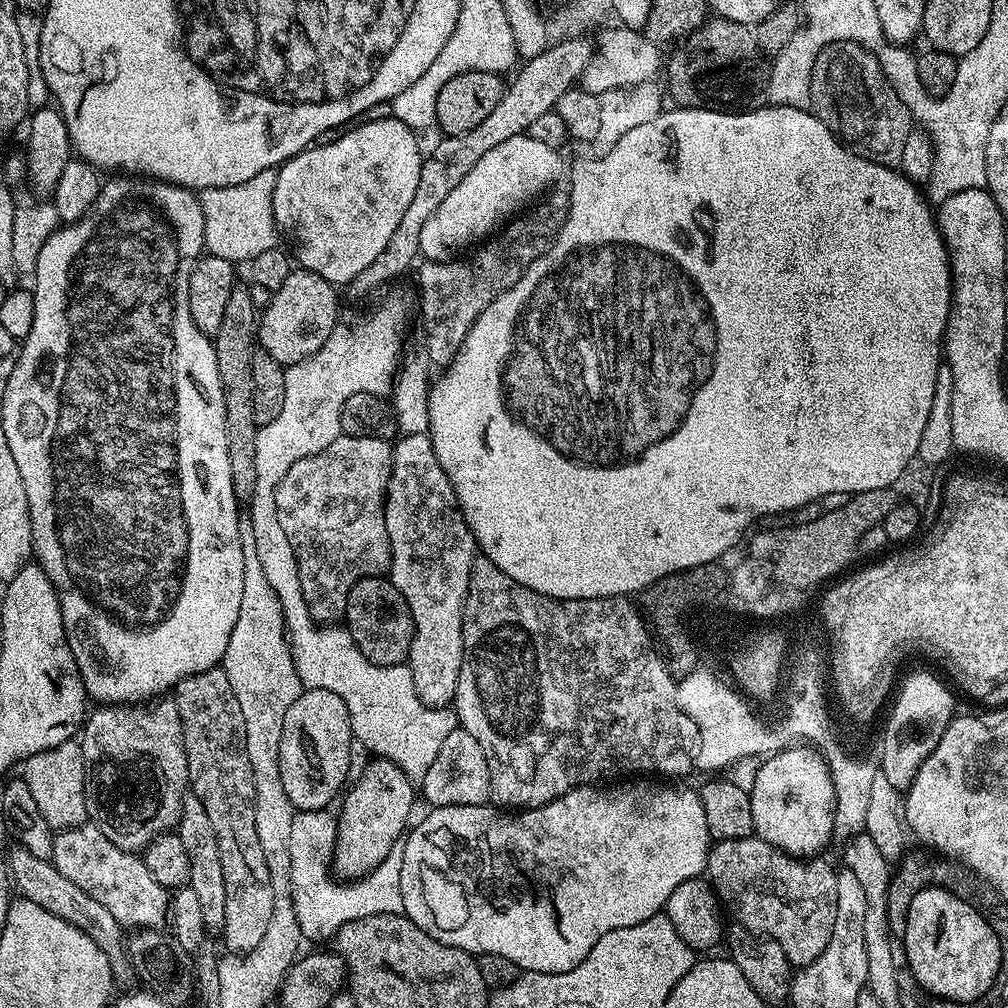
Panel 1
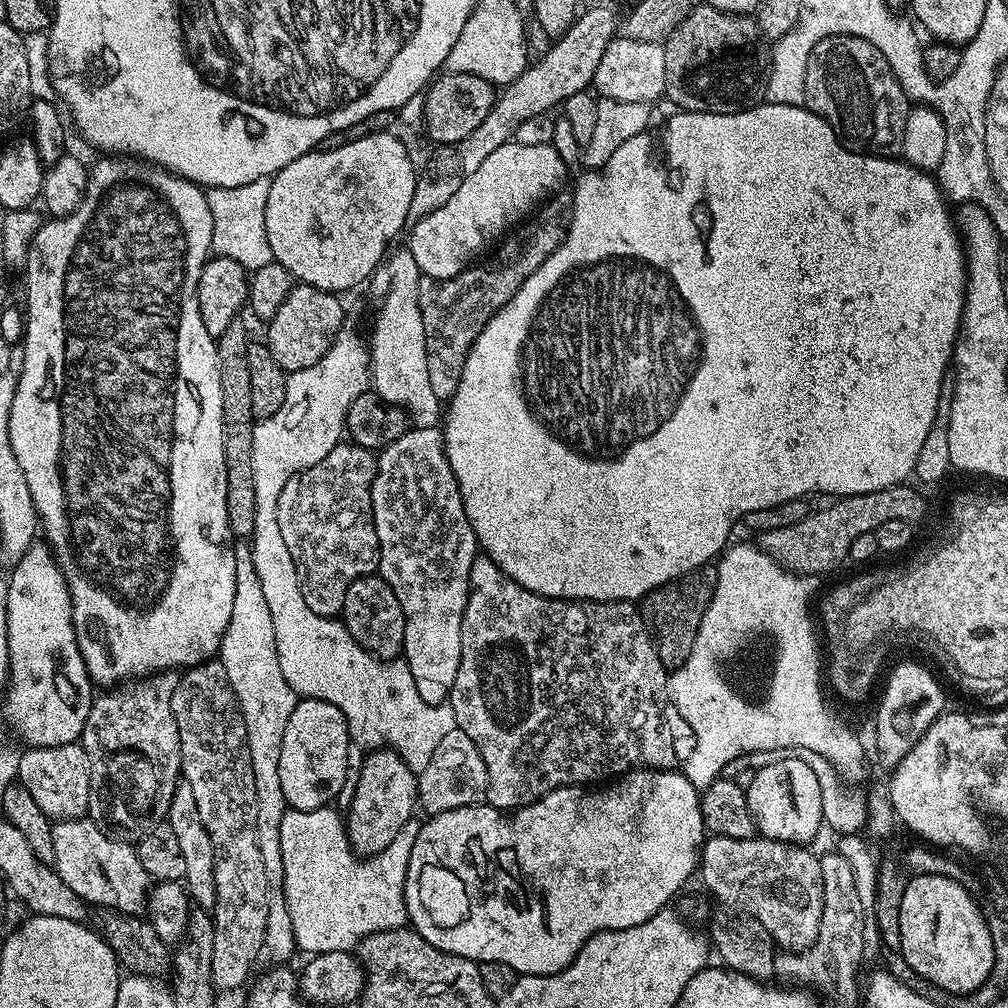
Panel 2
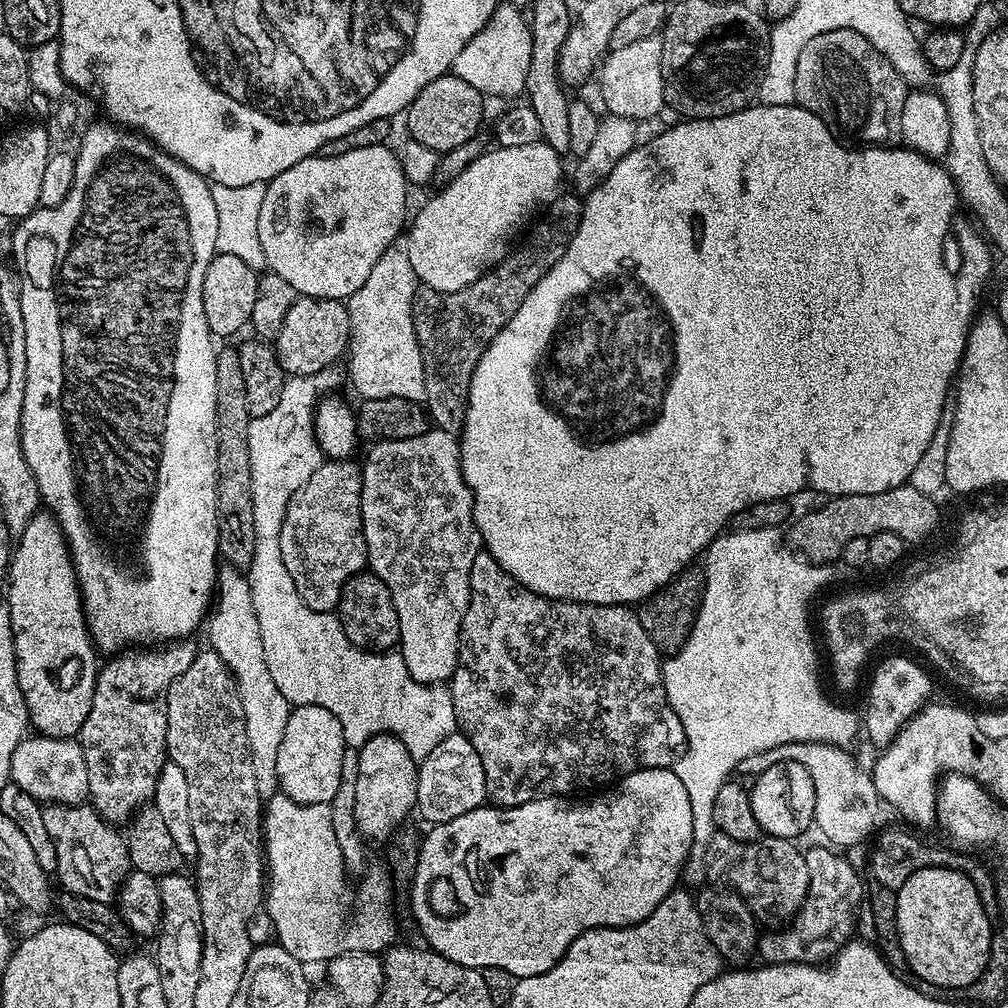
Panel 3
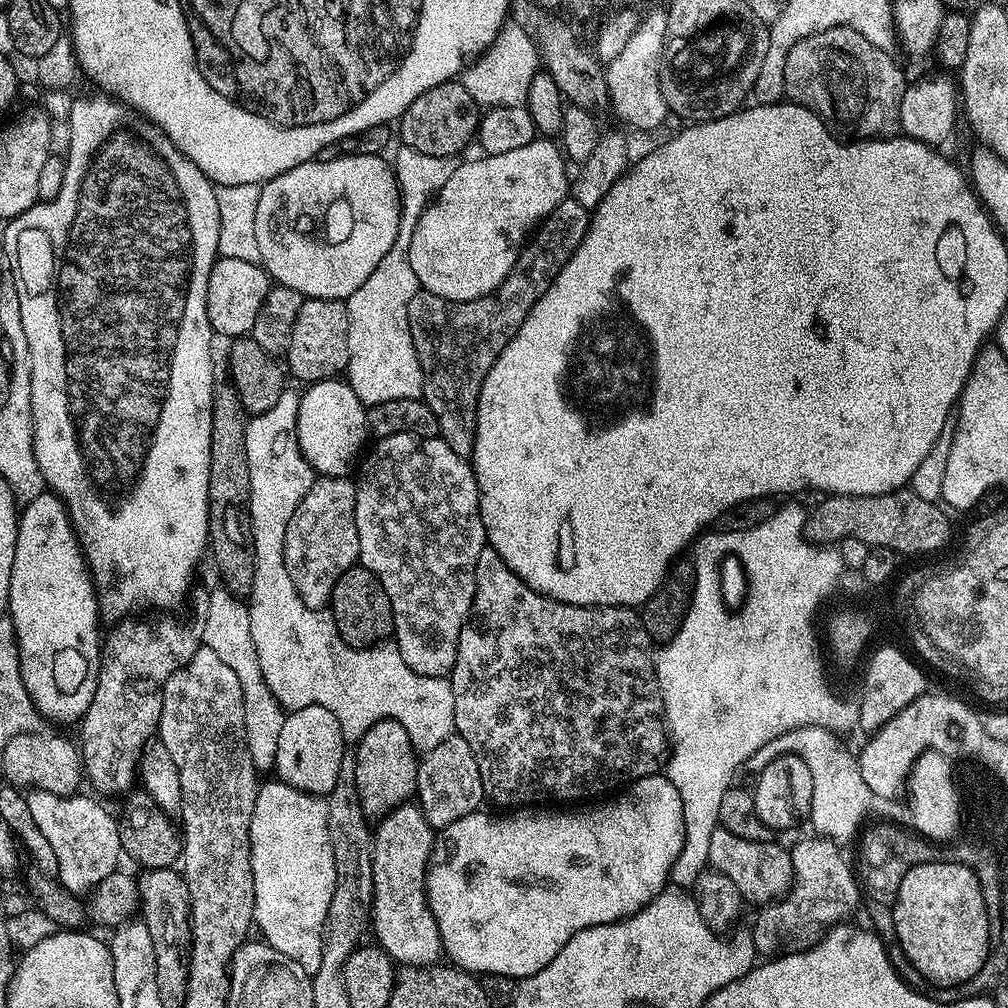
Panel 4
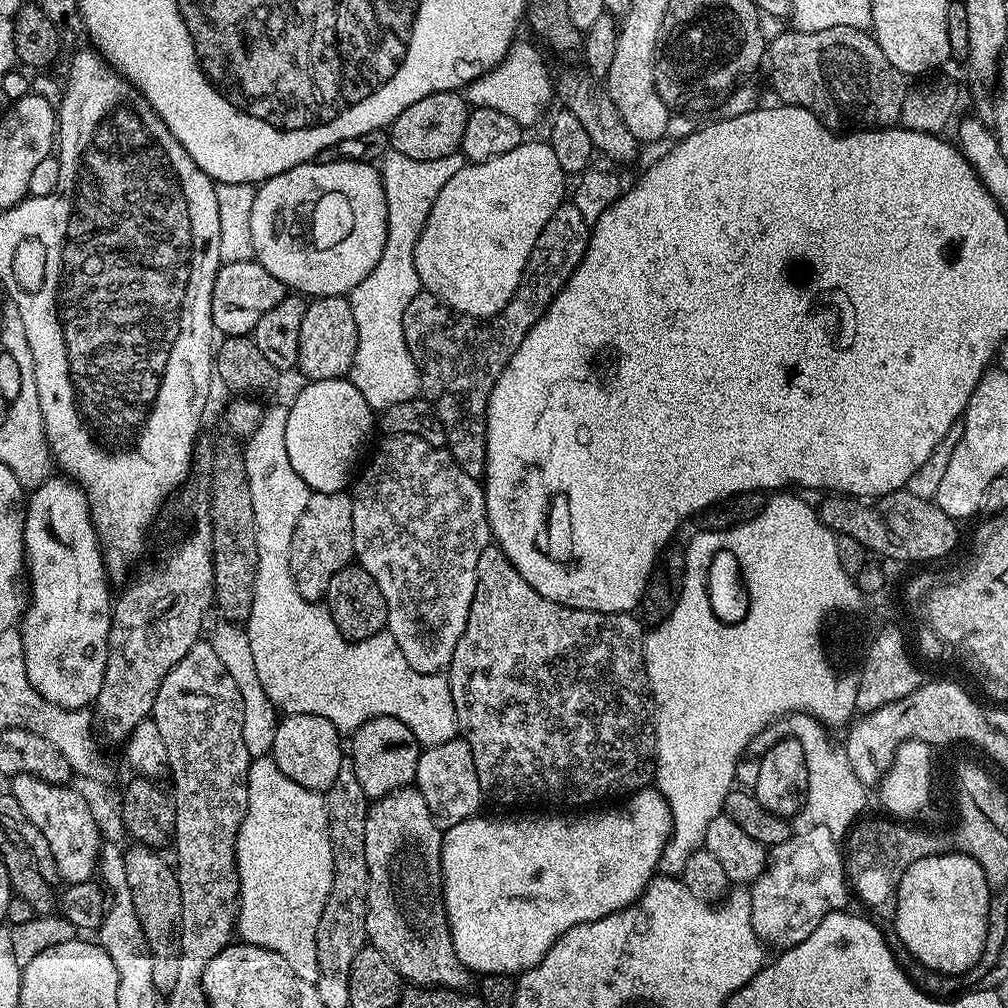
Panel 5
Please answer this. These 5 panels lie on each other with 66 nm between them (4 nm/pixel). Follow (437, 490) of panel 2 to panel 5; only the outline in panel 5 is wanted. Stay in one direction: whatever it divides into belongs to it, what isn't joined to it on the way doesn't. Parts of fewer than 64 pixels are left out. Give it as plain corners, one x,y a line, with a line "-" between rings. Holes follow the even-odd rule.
398,434
397,436
384,436
381,439
380,449
372,456
368,465
363,465
354,487
351,489
352,509
354,510
354,560
360,567
378,582
378,590
382,590
382,598
386,598
388,607
388,627
386,631
398,642
398,650
402,650
406,662
414,666
422,674
431,676
443,673
454,658
454,646
458,646
458,638
462,638
462,630
466,630
466,622
470,614
470,602
474,598
474,586
478,578
478,558
482,550
490,547
492,531
486,518
486,498
480,480
470,478
458,462
454,462
452,455
448,453
447,447
435,448
430,442
422,442
422,438
414,438
410,434

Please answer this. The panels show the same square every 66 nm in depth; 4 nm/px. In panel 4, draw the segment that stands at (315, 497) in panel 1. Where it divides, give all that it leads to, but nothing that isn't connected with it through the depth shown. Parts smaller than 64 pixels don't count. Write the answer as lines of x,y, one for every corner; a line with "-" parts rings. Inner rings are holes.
320,476
313,479
310,490
306,490
306,498
298,502
286,526
284,539
286,570
290,570
290,582
294,582
294,590
298,590
298,598
302,598
306,606
327,609
332,602
334,582
338,582
338,578
342,578
346,570
357,567
360,547
358,546
358,526
354,522
355,505
356,486
348,476

